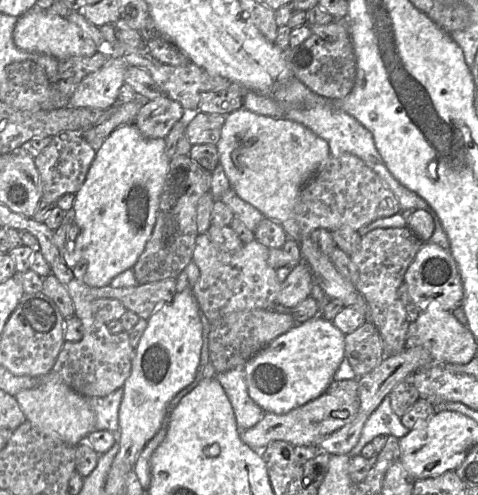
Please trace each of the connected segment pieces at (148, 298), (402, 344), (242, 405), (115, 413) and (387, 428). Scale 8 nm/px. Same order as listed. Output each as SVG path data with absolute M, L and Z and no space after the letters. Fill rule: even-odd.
M167 278L134 287L91 287L93 299L115 298L127 310L135 312L141 319L148 319L163 304L172 301L176 290L176 279Z
M409 227L377 228L363 235L359 249L349 255L358 272L354 286L370 307L371 322L379 330L383 341L384 358L395 355L406 347L410 322L397 291L422 244L422 240Z
M243 367L217 373L215 377L232 405L239 430L249 429L257 424L265 412L248 394Z
M118 388L104 397L86 397L87 402L95 413L94 430L119 430L119 407L124 388Z
M387 396L366 420L359 441L348 453L348 456L360 455L363 447L378 435L391 435L400 439L409 431L401 423L401 417L392 410L389 397Z

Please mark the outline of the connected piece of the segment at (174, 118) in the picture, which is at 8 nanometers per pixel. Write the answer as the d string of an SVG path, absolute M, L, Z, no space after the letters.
M162 96L145 100L134 124L146 138L165 138L175 123L186 120L188 113L175 100Z

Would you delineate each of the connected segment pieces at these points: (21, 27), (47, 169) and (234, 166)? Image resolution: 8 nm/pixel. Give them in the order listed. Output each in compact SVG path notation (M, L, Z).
M34 8L18 17L13 31L15 45L30 53L46 54L56 58L58 61L75 56L92 56L98 51L93 40L85 37L82 30L66 17L51 14L45 9Z
M64 131L52 137L51 143L34 155L41 180L41 200L56 204L64 194L76 194L86 179L95 155L96 150L84 139L82 132Z
M245 108L225 116L216 147L219 164L231 189L278 223L292 217L301 189L330 156L328 143L304 125L283 117L259 115Z

